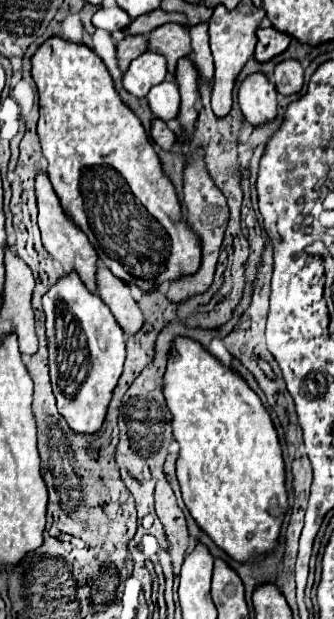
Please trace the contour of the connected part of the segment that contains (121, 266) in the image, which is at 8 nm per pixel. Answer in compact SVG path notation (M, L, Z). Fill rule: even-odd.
M50 37L32 55L32 79L40 93L38 137L48 161L50 183L66 213L88 235L98 259L116 277L126 283L140 285L142 291L150 291L154 287L164 289L174 277L194 273L200 265L200 239L182 221L174 185L162 173L160 159L152 149L140 119L116 93L104 61L84 43Z

